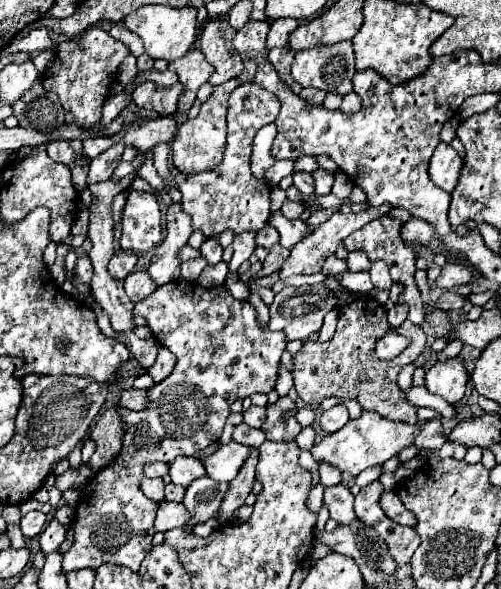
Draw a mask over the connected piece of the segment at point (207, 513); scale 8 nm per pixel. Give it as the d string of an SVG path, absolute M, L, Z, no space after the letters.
M208 476L194 480L194 484L186 488L186 496L182 502L190 514L190 520L182 528L186 532L192 532L196 524L214 518L214 514L218 512L218 504L226 494L226 488L228 482L214 482Z

